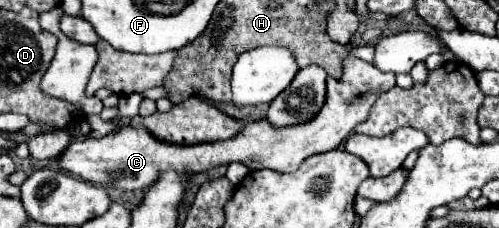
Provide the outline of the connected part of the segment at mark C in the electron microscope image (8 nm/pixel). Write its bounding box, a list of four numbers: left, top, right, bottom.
[57,56,395,192]

